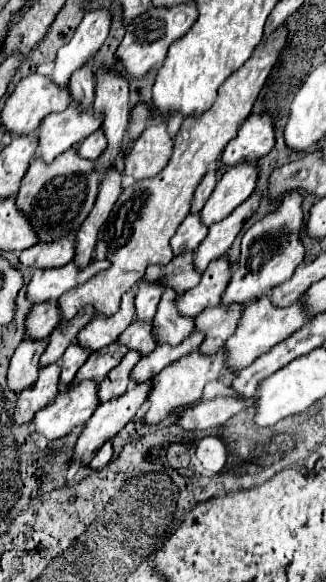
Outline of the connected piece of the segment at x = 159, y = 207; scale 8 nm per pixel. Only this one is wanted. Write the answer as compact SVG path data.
M283 23L277 31L273 31L273 35L267 35L263 39L263 43L249 57L249 61L219 87L217 101L213 103L213 107L209 107L209 111L205 111L203 115L189 115L183 119L181 129L175 137L173 155L161 173L149 179L141 179L123 191L113 211L109 213L105 227L101 227L101 235L95 247L95 257L109 259L111 267L107 271L97 273L81 287L61 295L59 307L63 321L73 319L77 311L85 305L93 305L97 313L113 315L119 309L121 295L135 287L135 283L145 275L145 269L149 265L165 265L173 259L169 239L181 225L181 219L189 215L193 193L201 183L203 175L207 173L207 167L219 159L225 145L237 135L241 123L249 117L251 107L259 97L269 73L273 71L273 65L277 63L279 51L285 45L287 31L287 25Z

